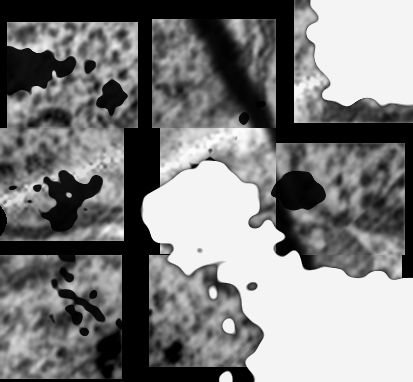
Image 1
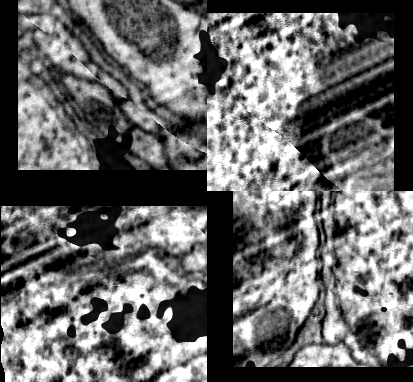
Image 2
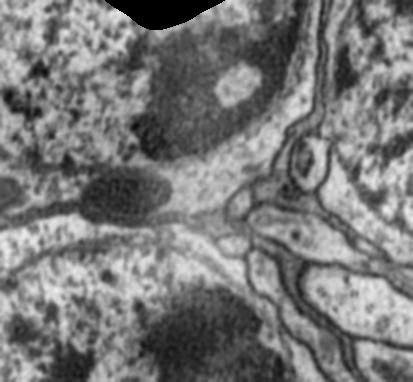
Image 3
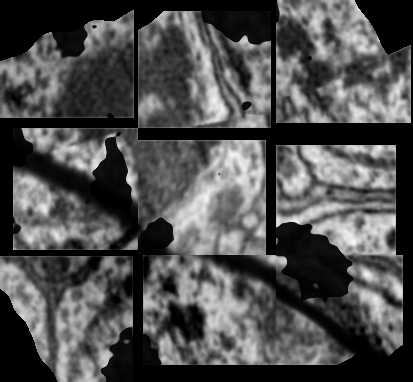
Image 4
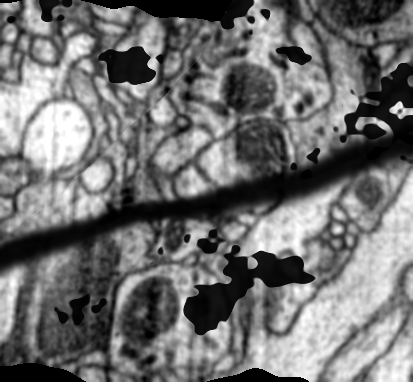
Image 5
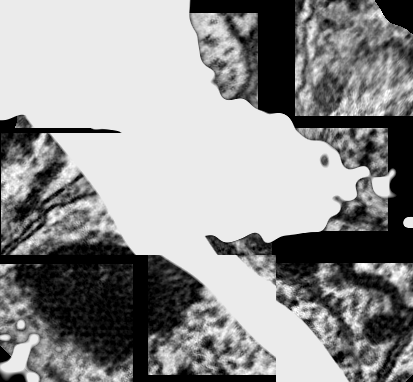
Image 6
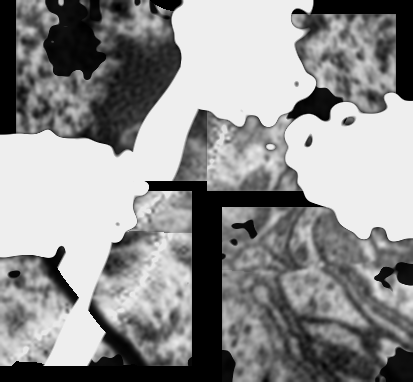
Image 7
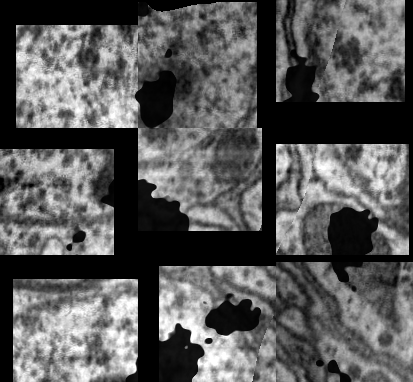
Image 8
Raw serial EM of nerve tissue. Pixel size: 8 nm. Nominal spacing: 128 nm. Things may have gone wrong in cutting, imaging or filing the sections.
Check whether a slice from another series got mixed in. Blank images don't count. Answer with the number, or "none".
5

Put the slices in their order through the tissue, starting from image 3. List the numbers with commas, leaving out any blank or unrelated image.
3, 4, 6, 7, 2, 8, 1

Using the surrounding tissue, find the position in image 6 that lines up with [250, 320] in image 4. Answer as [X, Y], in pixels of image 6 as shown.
[391, 101]

